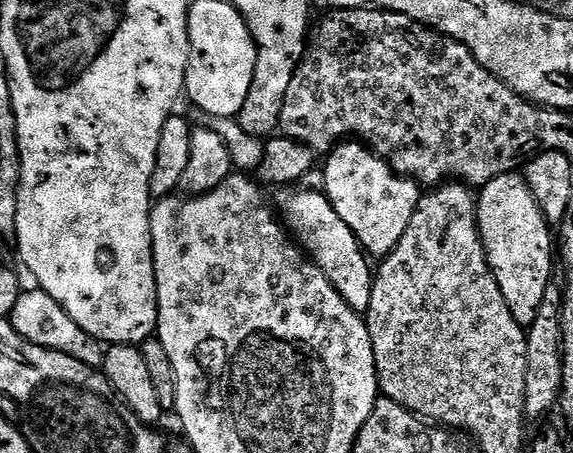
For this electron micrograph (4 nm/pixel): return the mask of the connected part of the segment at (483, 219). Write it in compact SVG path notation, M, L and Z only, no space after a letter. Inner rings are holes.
M521 174L501 175L477 192L478 231L486 250L486 260L508 301L508 309L523 329L536 321L536 313L544 302L544 293L551 287L550 274L556 263L556 243L550 240L551 224L547 223L532 189Z

